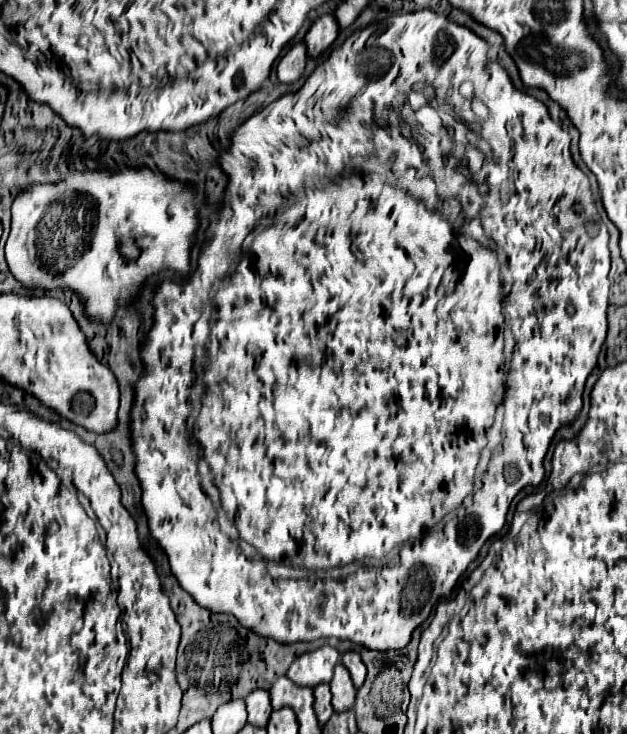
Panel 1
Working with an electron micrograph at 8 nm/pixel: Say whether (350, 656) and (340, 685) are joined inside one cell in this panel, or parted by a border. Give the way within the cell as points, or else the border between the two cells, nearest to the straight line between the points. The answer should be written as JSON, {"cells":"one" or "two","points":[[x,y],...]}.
{"cells":"two","points":[[340,663],[343,663],[347,667],[347,670],[351,675],[351,680],[358,689]]}

